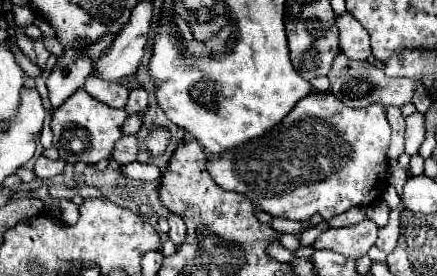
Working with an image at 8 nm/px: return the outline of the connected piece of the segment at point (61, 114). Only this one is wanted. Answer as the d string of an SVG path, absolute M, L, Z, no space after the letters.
M84 89L76 91L58 109L54 109L54 117L50 123L54 133L52 145L58 149L58 159L64 163L84 161L86 165L94 165L102 159L108 159L112 155L114 143L122 137L124 119L126 119L124 109L106 107L98 99L90 97Z

